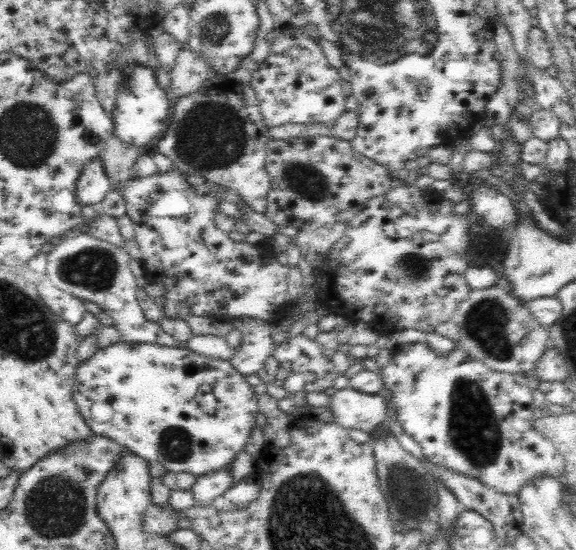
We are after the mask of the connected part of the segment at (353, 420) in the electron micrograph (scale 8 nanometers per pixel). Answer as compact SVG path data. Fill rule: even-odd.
M350 387L343 390L331 391L332 401L330 401L330 411L338 426L347 429L361 429L362 431L372 432L378 424L387 422L386 400L378 394L368 394L356 391Z

